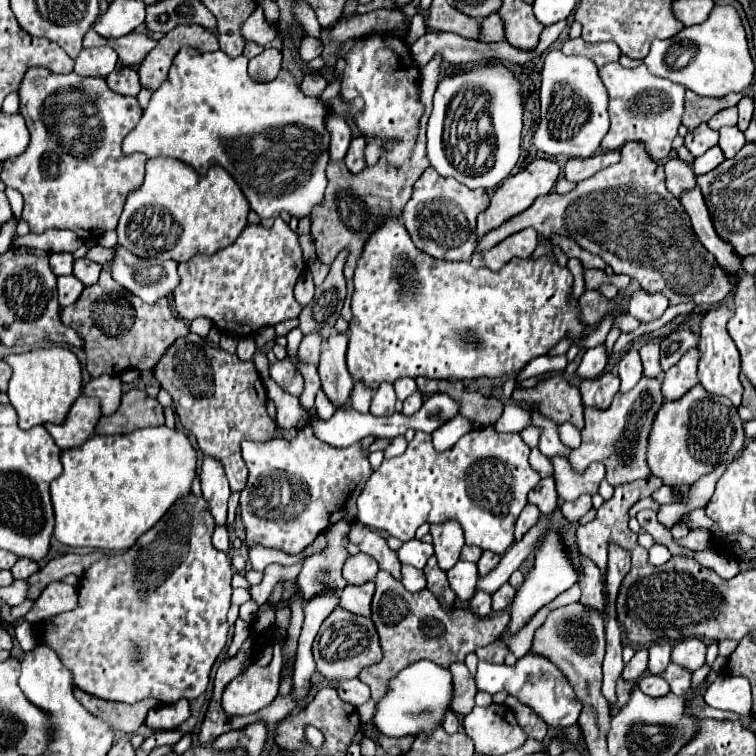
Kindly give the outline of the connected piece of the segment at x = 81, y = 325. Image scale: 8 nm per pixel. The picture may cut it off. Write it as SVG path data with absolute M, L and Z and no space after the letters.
M103 269L101 271L101 277L95 285L91 287L85 287L81 297L69 305L69 307L63 307L61 309L61 321L63 325L67 327L73 327L83 339L85 339L85 355L87 355L87 371L91 377L99 377L103 373L109 373L109 375L121 375L123 371L127 369L153 369L157 365L157 361L161 361L161 357L165 355L165 351L173 345L175 339L179 337L185 337L189 333L187 325L177 319L177 325L169 325L169 317L175 317L171 313L171 307L169 307L169 301L167 299L159 299L155 301L153 305L149 303L143 303L139 297L131 295L127 289L123 289L121 285L117 285L111 277L109 277L109 271Z

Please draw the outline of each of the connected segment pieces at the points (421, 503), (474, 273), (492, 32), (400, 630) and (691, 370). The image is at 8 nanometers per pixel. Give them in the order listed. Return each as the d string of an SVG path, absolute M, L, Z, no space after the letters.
M491 427L469 431L451 449L435 451L431 435L417 431L409 441L407 451L393 459L383 459L381 467L371 473L363 493L357 497L359 521L371 529L385 529L389 535L415 537L421 523L441 523L445 519L457 519L465 533L467 545L503 555L513 543L513 525L521 509L527 505L527 493L539 483L539 473L529 467L529 447L517 433L497 433Z
M387 217L365 241L365 247L361 251L361 257L357 261L357 269L355 269L355 291L353 291L353 301L351 301L351 311L353 311L353 319L349 325L349 347L347 347L347 369L353 375L355 381L363 381L367 387L375 389L377 385L381 385L381 381L389 381L393 383L399 377L429 377L429 379L477 379L477 377L511 377L515 373L519 373L531 359L549 353L549 349L563 339L565 335L569 335L571 339L579 339L585 331L587 325L583 325L579 321L579 309L577 309L577 299L569 301L569 293L571 293L571 283L573 277L569 273L567 267L559 267L555 263L555 259L551 255L539 257L539 259L513 259L509 261L503 269L499 271L491 271L491 269L475 269L469 261L459 261L459 263L449 263L449 261L437 261L433 257L429 257L427 253L421 253L407 229L401 225L399 217Z
M491 13L489 17L481 19L481 33L479 33L477 39L483 41L483 43L493 43L493 41L505 39L501 17L497 17L497 13Z
M379 571L375 577L375 595L373 595L373 623L377 627L377 633L381 637L381 647L383 647L383 659L377 665L371 665L369 669L363 669L359 679L369 685L371 689L371 699L379 701L381 693L385 693L389 677L395 677L397 671L401 671L405 665L413 663L413 661L421 661L421 659L429 659L441 667L449 667L455 661L463 661L467 653L479 649L479 647L487 647L489 643L493 643L507 627L507 611L499 611L499 613L491 613L487 617L477 617L473 615L469 609L443 609L437 601L437 597L433 597L433 593L429 593L427 589L419 591L419 593L409 593L401 581L393 579L389 573Z
M693 347L689 353L685 353L677 365L673 365L663 375L663 397L665 399L679 399L683 397L693 385L699 383L697 379L697 361L699 361L699 349Z

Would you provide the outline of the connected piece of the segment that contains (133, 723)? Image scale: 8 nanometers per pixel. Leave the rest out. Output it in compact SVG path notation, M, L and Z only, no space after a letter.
M75 689L75 697L89 713L97 715L105 723L109 723L113 729L123 733L135 733L145 723L149 709L159 705L153 699L145 699L135 705L111 703L111 701L101 701L99 697L89 697L89 693L81 693L79 689Z

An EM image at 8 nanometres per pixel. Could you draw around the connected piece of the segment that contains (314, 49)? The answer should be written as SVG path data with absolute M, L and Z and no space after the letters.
M303 37L303 41L301 41L301 45L299 45L299 57L301 57L301 61L303 63L309 63L311 59L315 59L315 57L319 57L323 51L322 43L319 39L315 39L315 37Z

